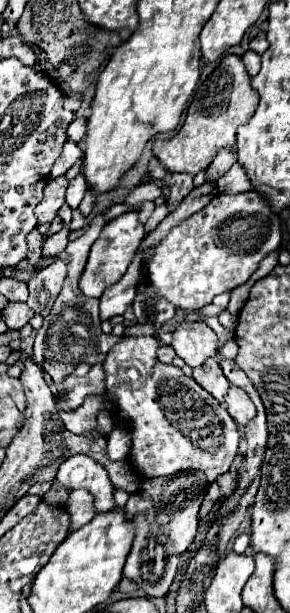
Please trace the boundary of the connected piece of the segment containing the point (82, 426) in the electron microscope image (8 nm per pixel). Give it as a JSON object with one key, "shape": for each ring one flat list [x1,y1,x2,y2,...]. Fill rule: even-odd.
{"shape":[[89,395,78,409,68,411,68,413,63,411,58,404,56,408,64,427,72,433,82,435,90,429,96,429,98,411,104,409,104,399,101,395]]}

